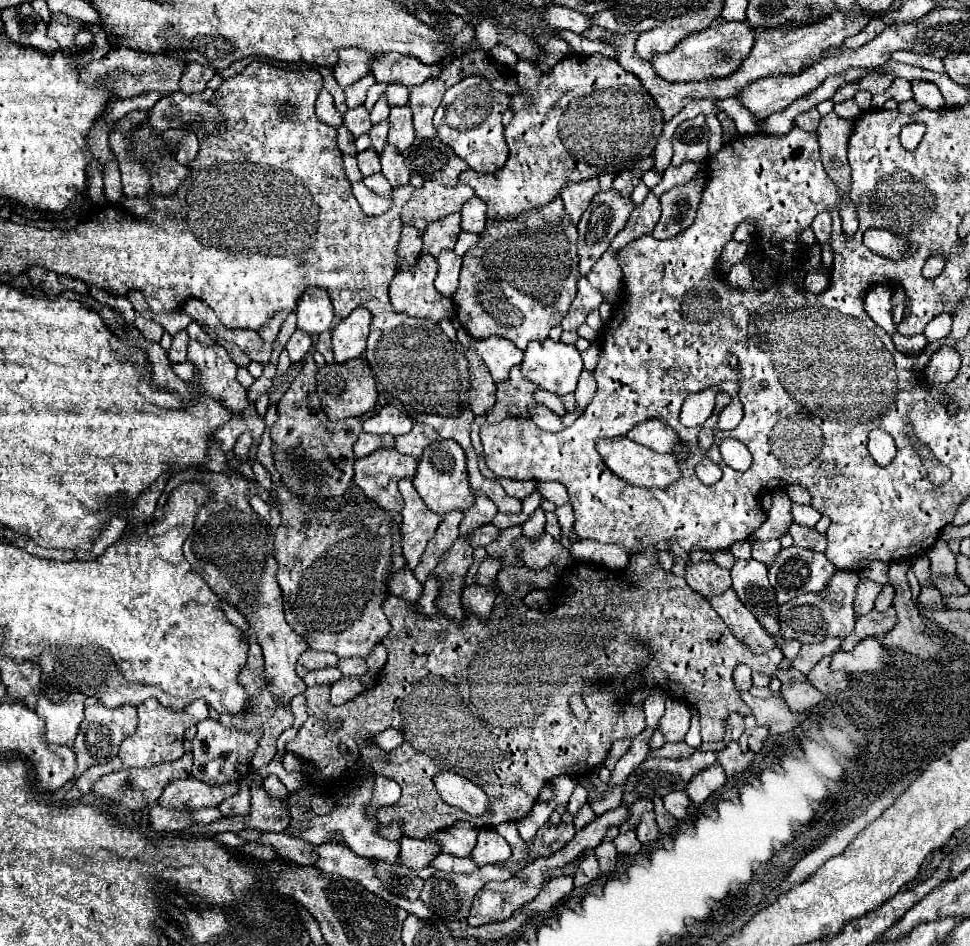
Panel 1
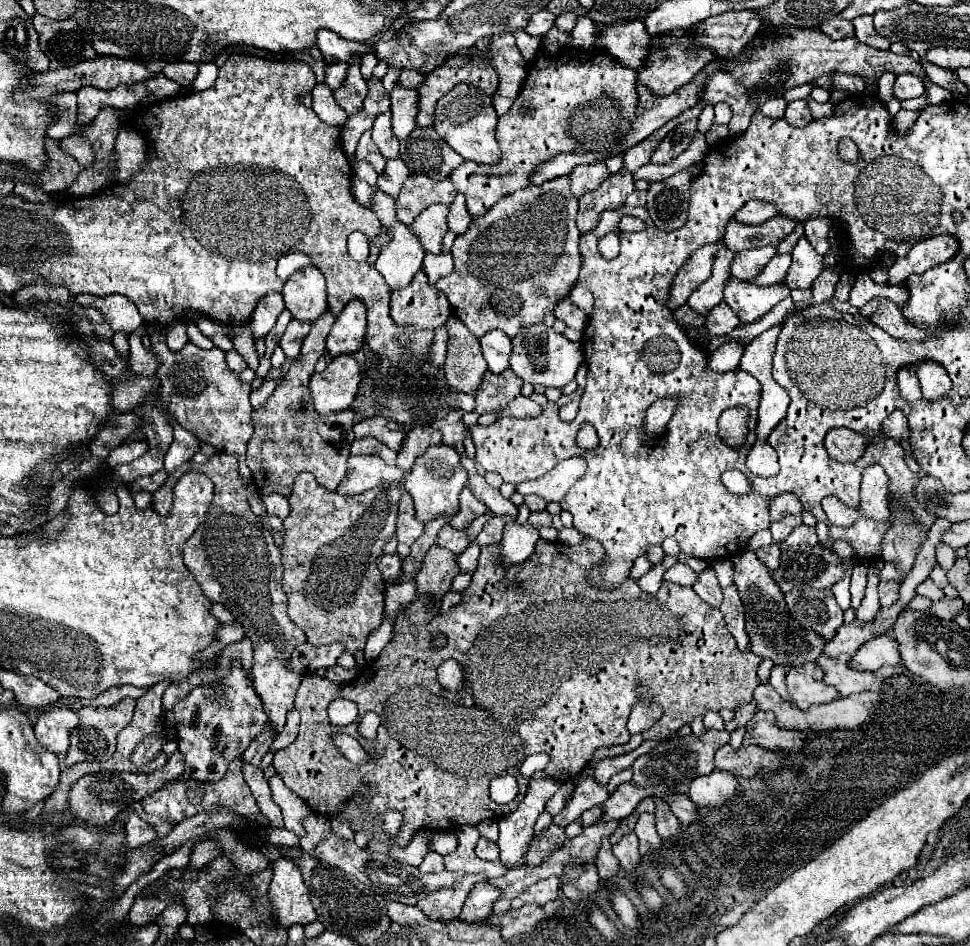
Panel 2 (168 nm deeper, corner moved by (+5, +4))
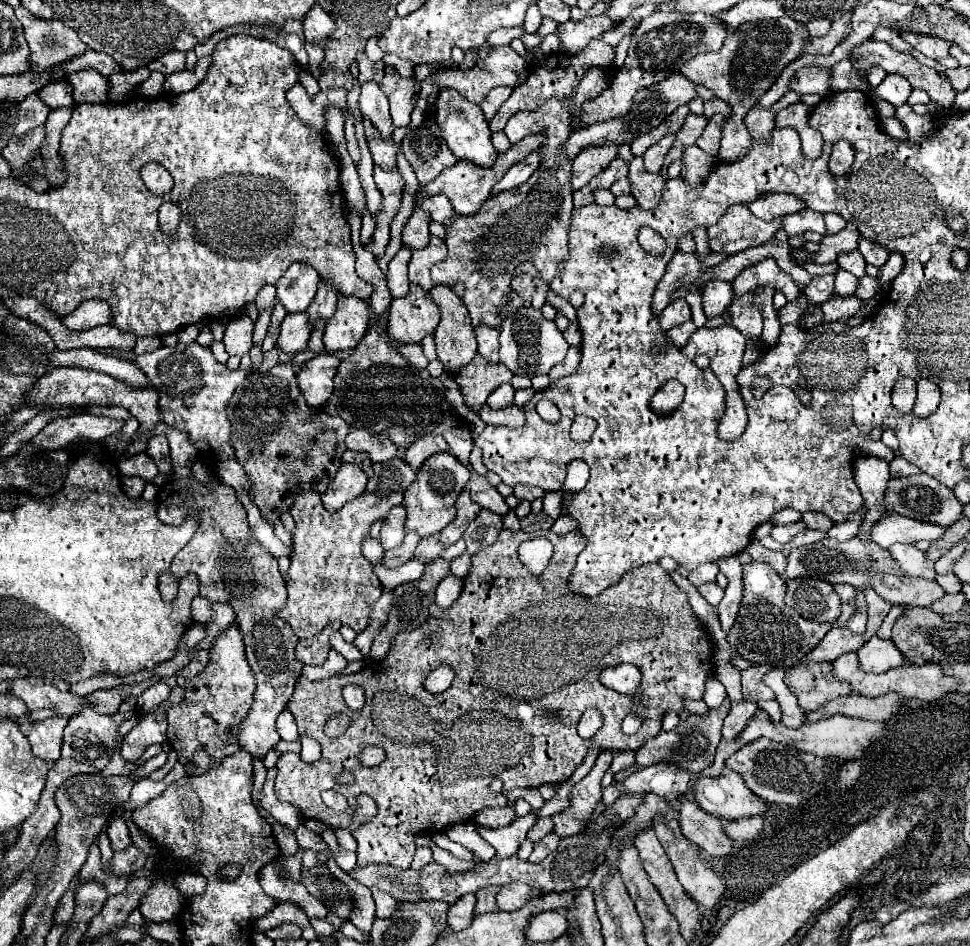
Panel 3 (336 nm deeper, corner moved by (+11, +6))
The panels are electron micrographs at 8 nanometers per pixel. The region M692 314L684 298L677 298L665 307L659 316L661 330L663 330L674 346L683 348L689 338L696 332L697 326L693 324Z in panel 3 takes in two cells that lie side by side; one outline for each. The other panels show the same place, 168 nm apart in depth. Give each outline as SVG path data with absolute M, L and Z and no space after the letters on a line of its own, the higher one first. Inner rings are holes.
M677 298L661 312L659 316L661 330L667 333L667 330L671 329L671 327L681 325L683 322L687 322L687 320L692 320L691 316L689 305L684 298Z
M687 320L687 322L683 322L681 325L671 327L671 329L667 330L666 334L674 346L682 349L683 346L687 345L687 341L689 341L689 338L696 332L696 329L697 326L693 324L693 321Z

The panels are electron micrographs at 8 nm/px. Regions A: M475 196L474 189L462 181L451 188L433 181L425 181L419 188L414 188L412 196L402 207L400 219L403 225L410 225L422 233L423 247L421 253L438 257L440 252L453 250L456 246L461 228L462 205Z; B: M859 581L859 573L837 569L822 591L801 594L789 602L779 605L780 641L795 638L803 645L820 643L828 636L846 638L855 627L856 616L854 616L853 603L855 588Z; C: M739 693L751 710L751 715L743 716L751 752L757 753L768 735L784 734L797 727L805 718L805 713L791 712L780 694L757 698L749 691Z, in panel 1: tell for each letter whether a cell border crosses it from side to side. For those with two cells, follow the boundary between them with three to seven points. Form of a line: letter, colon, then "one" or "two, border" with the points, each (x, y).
A: two, border (460, 213), (449, 213), (436, 219), (422, 234)
B: one
C: two, border (750, 715), (758, 725), (763, 725), (769, 734)

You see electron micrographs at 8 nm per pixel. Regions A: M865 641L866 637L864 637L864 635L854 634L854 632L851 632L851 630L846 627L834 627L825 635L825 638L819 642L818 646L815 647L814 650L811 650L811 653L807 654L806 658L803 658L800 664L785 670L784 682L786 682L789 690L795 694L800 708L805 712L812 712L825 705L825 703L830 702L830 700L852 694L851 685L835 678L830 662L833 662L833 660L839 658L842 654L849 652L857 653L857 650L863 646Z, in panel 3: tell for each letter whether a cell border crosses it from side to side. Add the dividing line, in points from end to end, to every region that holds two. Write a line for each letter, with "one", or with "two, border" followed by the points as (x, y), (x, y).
A: two, border (803, 661), (827, 661), (829, 663)

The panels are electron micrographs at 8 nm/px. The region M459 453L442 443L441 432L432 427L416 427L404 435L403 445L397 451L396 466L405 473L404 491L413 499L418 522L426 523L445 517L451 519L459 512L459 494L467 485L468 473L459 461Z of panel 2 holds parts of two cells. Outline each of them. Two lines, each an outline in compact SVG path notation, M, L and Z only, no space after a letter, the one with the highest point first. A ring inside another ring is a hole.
M416 427L404 435L403 445L397 451L396 466L403 473L412 470L415 460L432 446L442 444L441 432L432 427Z
M444 443L432 446L417 457L412 470L405 474L404 491L413 499L418 522L431 522L441 517L449 520L459 512L459 494L468 481L467 469L463 468L459 457L452 446Z

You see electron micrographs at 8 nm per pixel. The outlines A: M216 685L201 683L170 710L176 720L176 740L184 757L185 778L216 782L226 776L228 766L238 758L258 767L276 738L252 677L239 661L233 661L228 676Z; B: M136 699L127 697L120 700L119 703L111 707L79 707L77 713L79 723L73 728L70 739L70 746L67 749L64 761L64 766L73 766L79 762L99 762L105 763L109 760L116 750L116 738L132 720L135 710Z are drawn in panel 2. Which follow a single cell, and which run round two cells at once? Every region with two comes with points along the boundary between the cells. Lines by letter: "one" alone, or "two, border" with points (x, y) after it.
A: two, border (267, 724), (242, 752), (242, 757)
B: one

